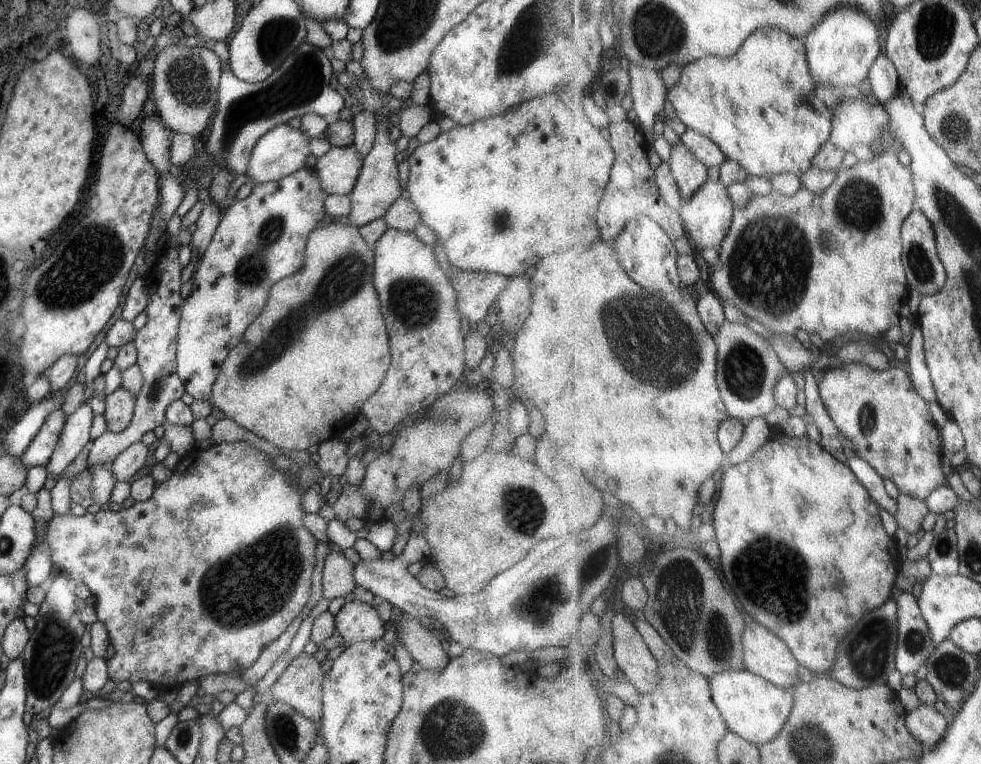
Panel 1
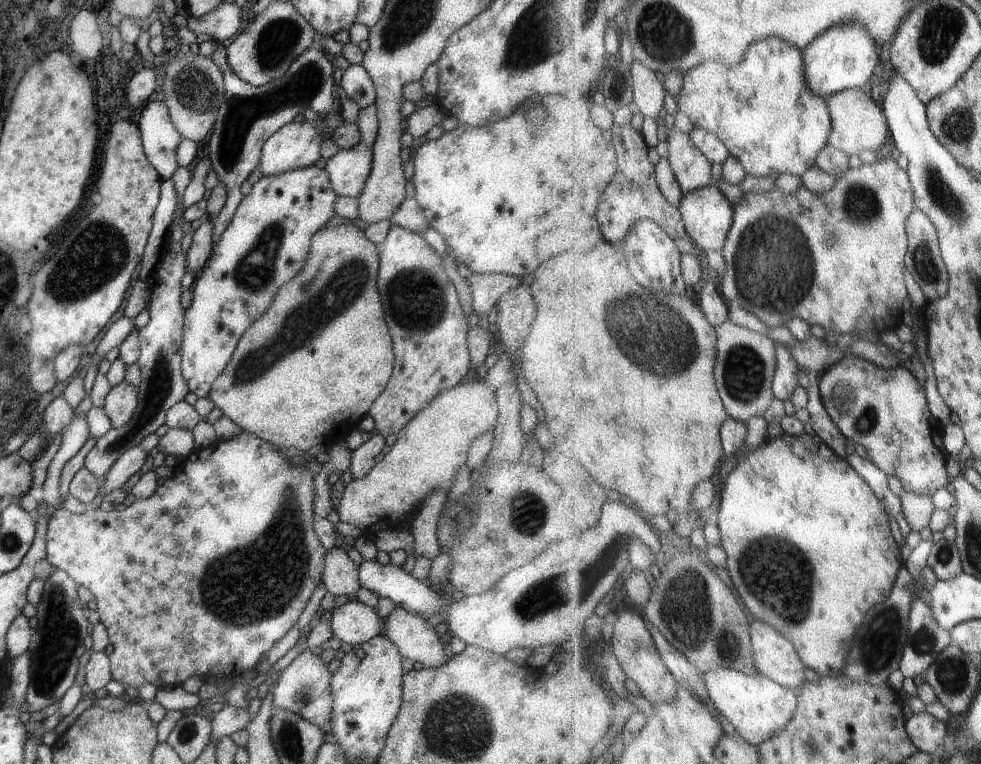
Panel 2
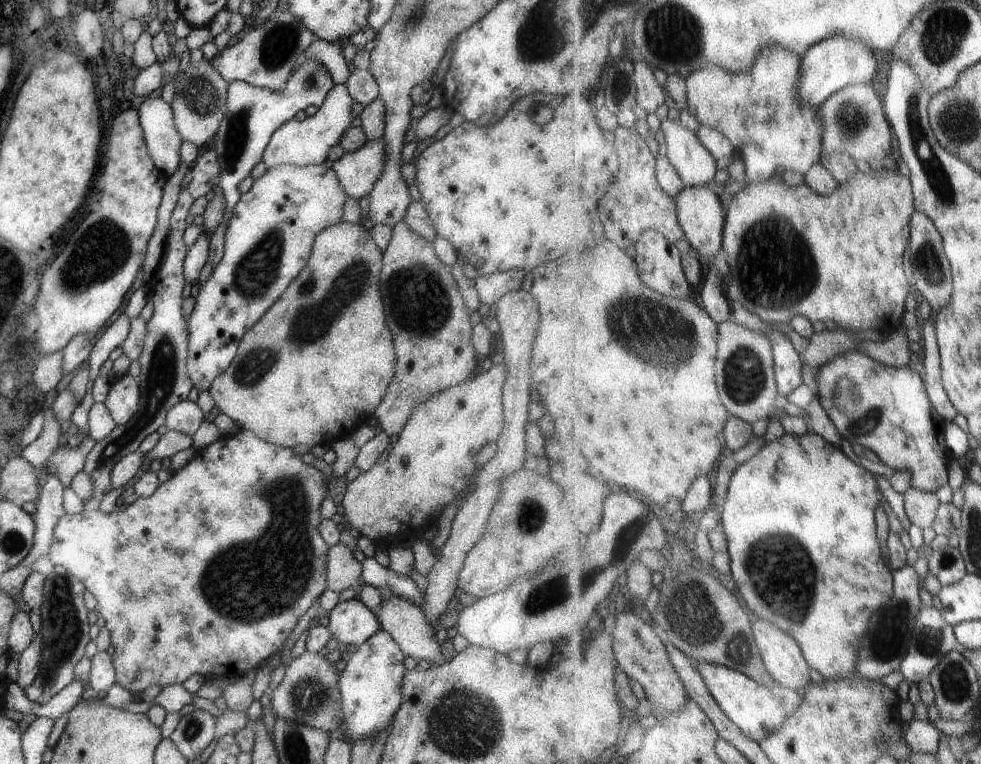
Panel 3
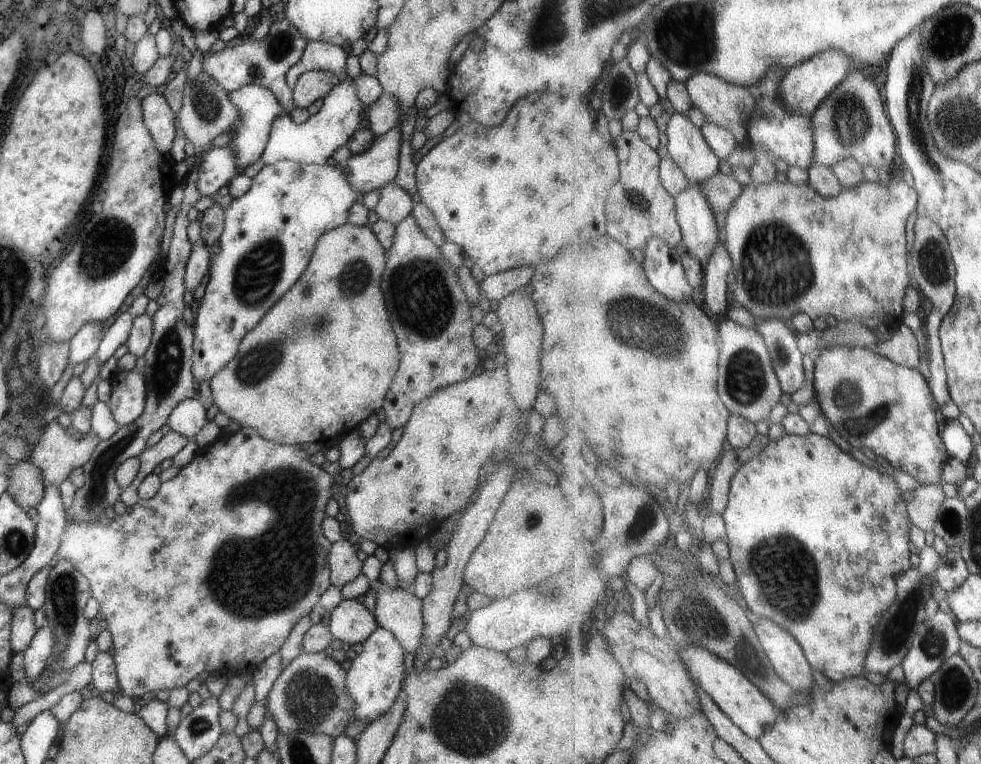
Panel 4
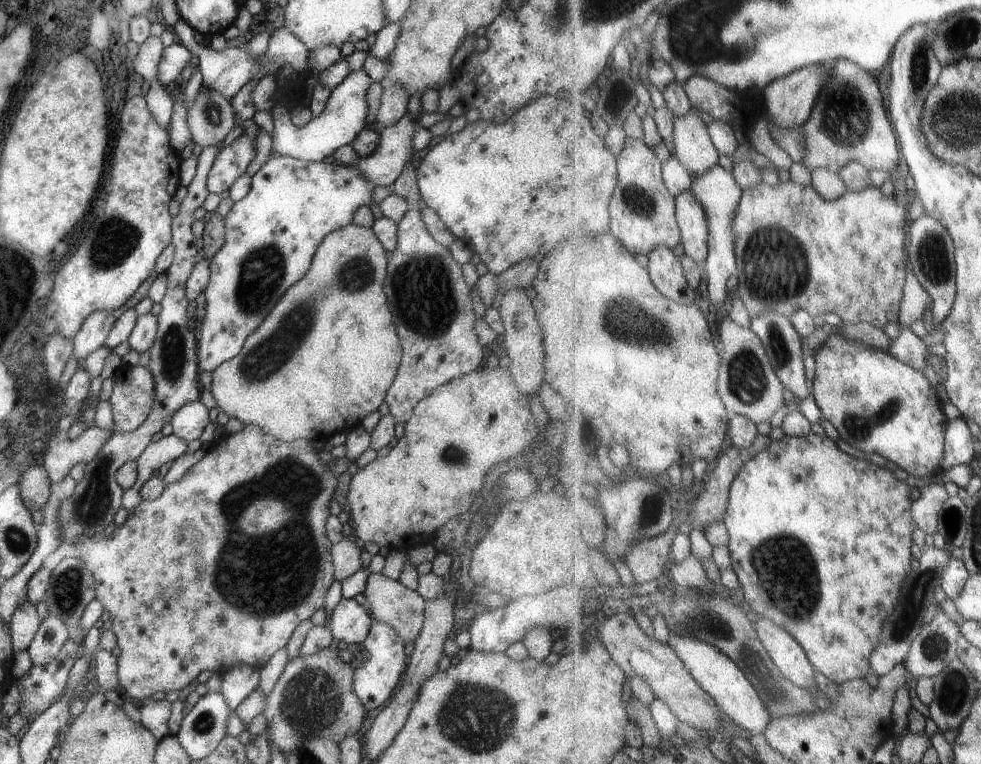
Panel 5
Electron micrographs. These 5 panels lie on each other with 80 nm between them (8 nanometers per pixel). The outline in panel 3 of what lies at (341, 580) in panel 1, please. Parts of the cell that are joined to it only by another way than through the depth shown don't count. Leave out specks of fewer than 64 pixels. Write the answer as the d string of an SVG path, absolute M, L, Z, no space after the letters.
M338 542L326 552L326 588L336 593L345 588L357 589L361 585L361 562L357 561L345 544Z

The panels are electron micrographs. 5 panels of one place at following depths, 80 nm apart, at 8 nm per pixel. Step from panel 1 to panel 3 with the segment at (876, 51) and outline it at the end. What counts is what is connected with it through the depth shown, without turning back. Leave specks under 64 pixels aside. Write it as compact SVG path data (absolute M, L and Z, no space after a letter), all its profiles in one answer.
M837 37L820 42L815 45L800 60L800 98L806 103L813 105L822 105L828 98L838 90L843 90L846 86L859 83L876 83L877 62L872 51L868 50L862 43L853 43L846 38Z

